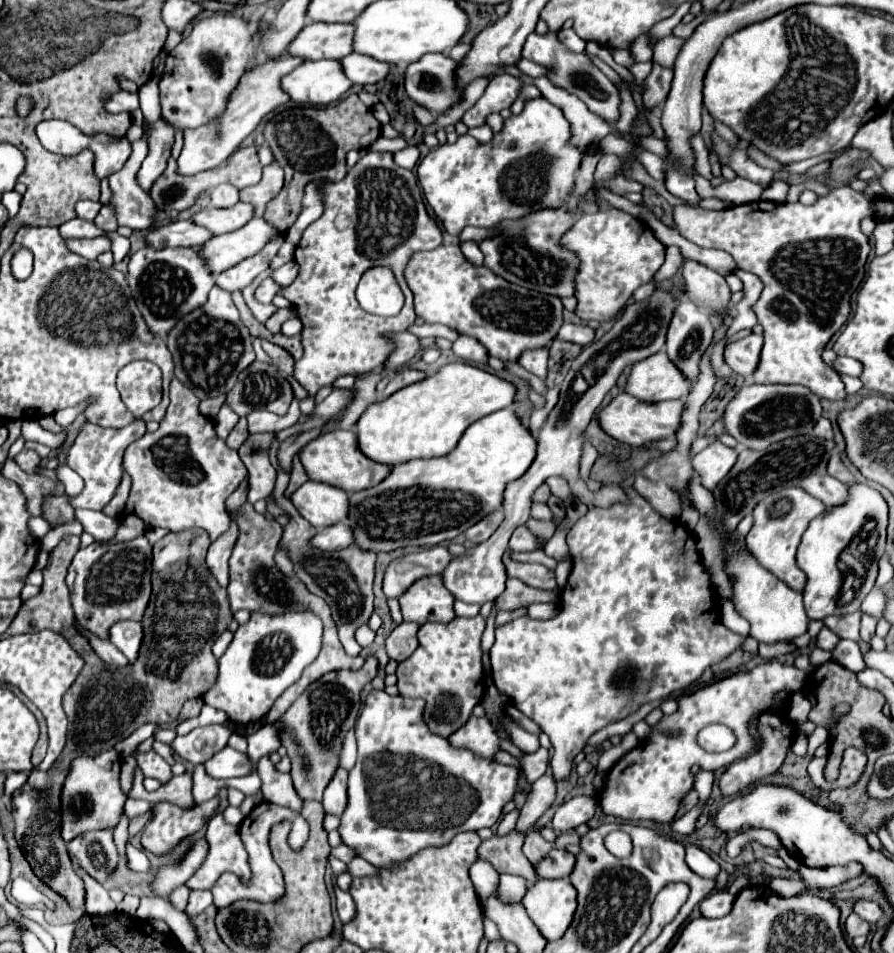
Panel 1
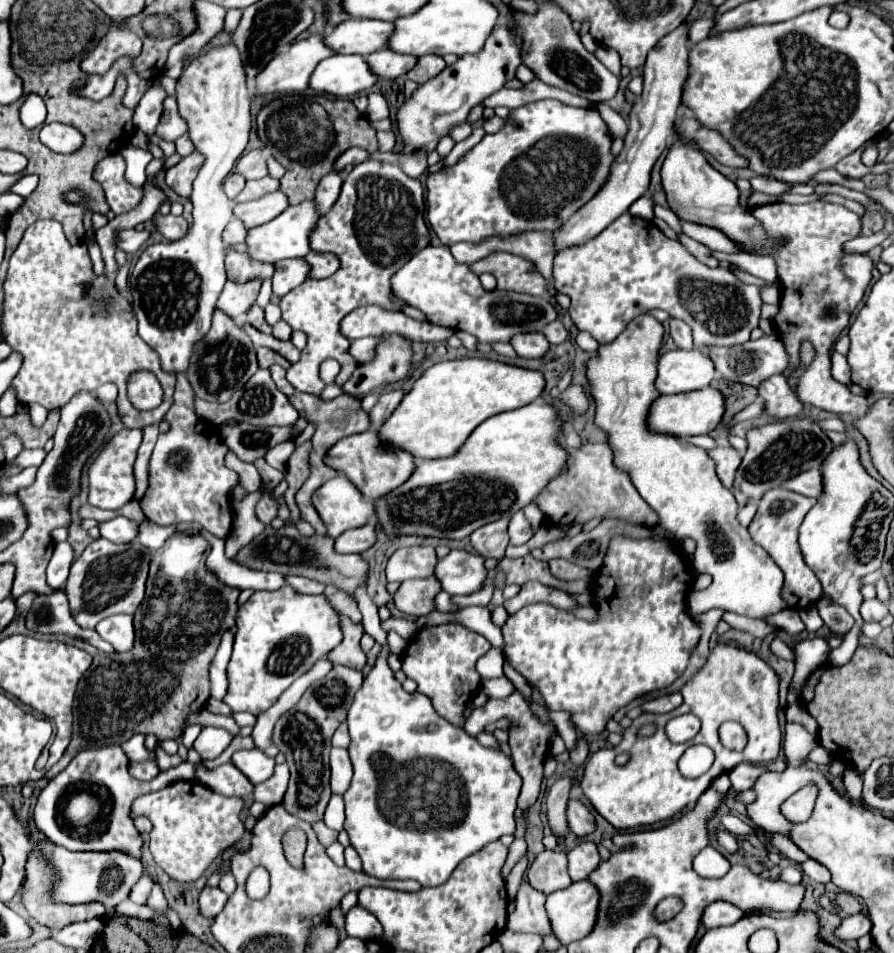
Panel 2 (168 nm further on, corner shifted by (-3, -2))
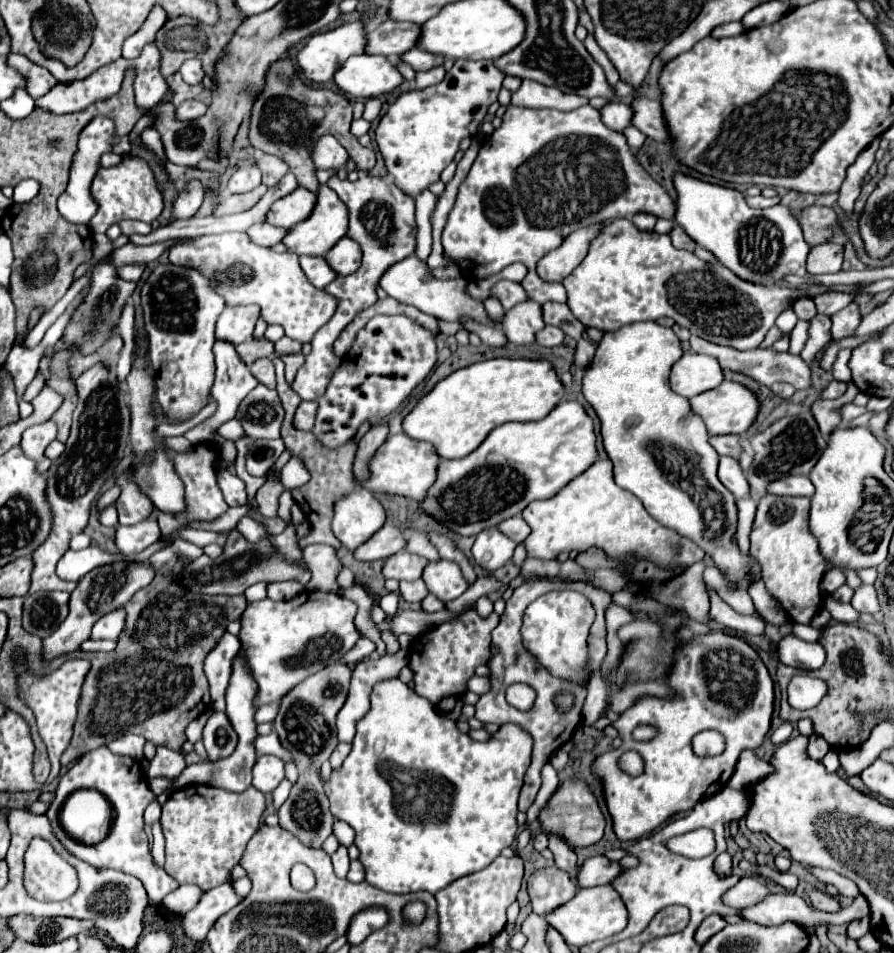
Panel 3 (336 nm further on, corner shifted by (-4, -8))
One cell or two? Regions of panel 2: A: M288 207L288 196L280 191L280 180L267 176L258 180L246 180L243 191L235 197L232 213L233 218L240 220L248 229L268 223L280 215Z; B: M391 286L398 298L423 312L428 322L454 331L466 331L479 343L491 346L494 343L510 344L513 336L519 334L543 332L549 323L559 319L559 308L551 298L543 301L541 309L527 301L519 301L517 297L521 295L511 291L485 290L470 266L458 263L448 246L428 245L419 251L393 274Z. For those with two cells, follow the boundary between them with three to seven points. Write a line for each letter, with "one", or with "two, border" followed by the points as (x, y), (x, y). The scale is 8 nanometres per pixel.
A: two, border (279, 190), (277, 189), (258, 198), (234, 204)
B: one

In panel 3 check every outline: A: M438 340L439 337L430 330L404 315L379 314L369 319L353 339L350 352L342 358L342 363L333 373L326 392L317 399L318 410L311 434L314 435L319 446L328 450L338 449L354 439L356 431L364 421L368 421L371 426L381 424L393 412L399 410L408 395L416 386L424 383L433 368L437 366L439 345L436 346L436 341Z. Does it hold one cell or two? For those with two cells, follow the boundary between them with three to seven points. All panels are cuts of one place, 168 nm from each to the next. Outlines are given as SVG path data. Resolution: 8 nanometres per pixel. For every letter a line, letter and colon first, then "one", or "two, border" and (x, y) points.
A: one

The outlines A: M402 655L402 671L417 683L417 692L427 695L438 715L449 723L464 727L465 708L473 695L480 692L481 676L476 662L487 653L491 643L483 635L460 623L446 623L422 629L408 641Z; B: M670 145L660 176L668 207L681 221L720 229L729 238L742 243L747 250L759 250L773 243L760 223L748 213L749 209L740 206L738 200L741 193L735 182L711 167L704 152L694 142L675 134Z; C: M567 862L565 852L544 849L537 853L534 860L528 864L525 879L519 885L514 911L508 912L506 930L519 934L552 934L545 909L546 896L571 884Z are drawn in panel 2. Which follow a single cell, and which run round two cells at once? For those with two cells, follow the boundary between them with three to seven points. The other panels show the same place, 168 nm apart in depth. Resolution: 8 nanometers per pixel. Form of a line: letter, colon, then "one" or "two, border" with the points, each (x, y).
A: one
B: one
C: two, border (525, 879), (535, 887), (546, 895)

